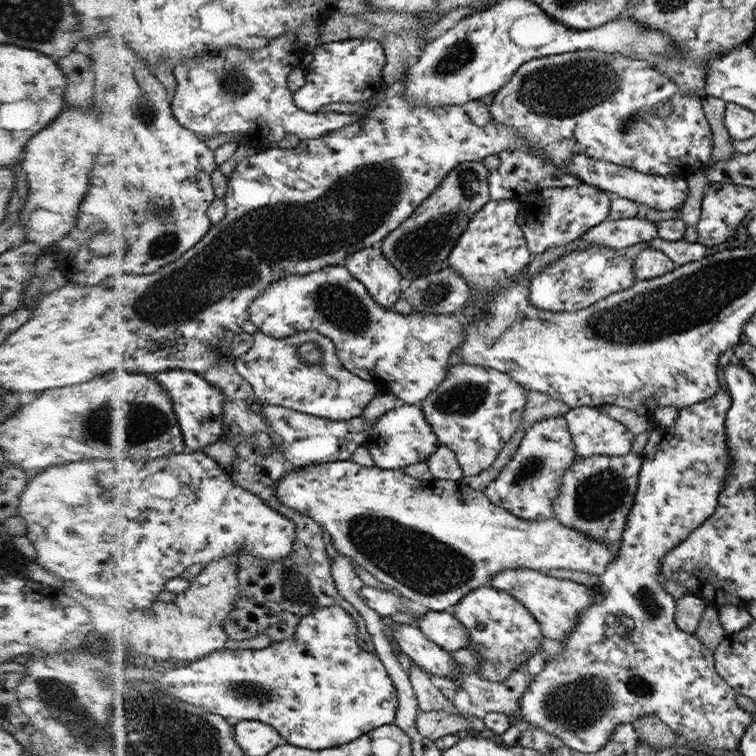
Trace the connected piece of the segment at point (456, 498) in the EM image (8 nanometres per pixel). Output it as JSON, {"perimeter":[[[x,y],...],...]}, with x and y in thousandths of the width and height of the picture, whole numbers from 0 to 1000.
{"perimeter":[[[467,608],[407,615],[402,620],[384,619],[381,627],[366,640],[366,655],[378,669],[390,672],[392,675],[397,675],[399,680],[409,680],[413,685],[418,685],[439,709],[443,725],[452,734],[463,737],[481,753],[492,755],[508,774],[519,776],[533,791],[537,791],[545,799],[552,800],[552,803],[562,808],[585,810],[601,804],[612,790],[616,790],[616,786],[626,783],[628,779],[647,775],[649,765],[667,754],[702,751],[704,754],[721,757],[724,754],[743,751],[743,754],[765,754],[765,757],[778,757],[778,759],[794,762],[800,758],[806,743],[810,743],[815,737],[813,726],[798,717],[776,710],[769,702],[750,697],[747,692],[742,692],[733,684],[720,688],[702,688],[701,690],[693,685],[685,685],[684,681],[675,680],[668,671],[656,669],[652,664],[648,664],[648,660],[639,649],[627,648],[626,644],[611,638],[611,635],[550,634],[538,628],[532,620],[508,622],[496,615],[484,618]]]}

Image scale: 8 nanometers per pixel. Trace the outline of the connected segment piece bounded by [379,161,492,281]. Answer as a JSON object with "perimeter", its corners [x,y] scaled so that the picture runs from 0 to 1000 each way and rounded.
{"perimeter":[[[635,213],[611,214],[589,235],[583,247],[579,249],[571,259],[557,267],[556,275],[553,275],[529,302],[520,304],[520,307],[503,321],[501,327],[508,333],[509,340],[530,358],[533,365],[546,372],[589,354],[594,337],[610,316],[610,310],[619,302],[620,294],[651,262],[647,257],[648,229],[649,226],[644,225]]]}

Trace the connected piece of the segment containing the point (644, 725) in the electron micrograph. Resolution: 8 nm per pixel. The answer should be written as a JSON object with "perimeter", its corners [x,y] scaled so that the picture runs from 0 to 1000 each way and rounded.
{"perimeter":[[[849,946],[836,958],[844,972],[844,981],[860,985],[862,992],[885,988],[894,979],[892,968],[868,947]]]}

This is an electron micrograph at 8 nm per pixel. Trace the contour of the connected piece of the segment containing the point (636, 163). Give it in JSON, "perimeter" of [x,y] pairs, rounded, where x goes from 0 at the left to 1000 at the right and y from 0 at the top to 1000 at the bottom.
{"perimeter":[[[763,66],[746,71],[734,71],[714,75],[701,82],[696,82],[688,91],[680,97],[677,106],[672,108],[664,118],[659,118],[649,139],[652,151],[651,161],[669,168],[680,168],[683,173],[690,173],[690,179],[696,180],[696,185],[706,190],[706,197],[712,197],[721,206],[721,212],[735,220],[743,226],[749,226],[750,214],[761,204],[778,204],[779,209],[791,209],[802,214],[811,214],[821,220],[841,225],[849,230],[860,230],[862,233],[888,234],[889,237],[907,237],[911,233],[930,229],[931,222],[937,220],[943,200],[943,175],[937,163],[937,153],[933,152],[931,138],[927,135],[927,127],[923,123],[906,123],[901,114],[897,114],[892,104],[882,98],[872,94],[865,89],[858,77],[837,75],[837,73],[824,70],[800,70],[792,66]]]}

